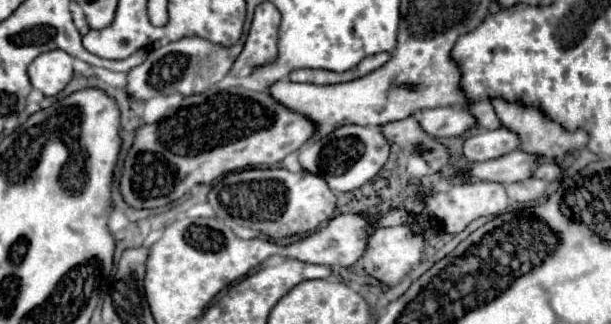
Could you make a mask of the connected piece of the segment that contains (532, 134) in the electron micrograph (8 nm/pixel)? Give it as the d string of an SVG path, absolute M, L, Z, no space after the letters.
M492 98L492 106L496 108L500 122L520 136L522 150L526 150L530 154L538 154L544 158L558 158L572 148L584 148L588 144L588 134L584 130L568 132L562 124L550 120L544 112L540 112L540 108L534 108L534 106L528 106L522 102L508 102L504 98Z

